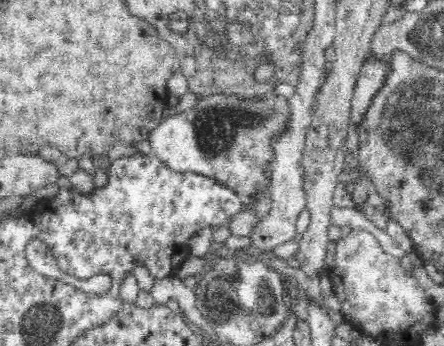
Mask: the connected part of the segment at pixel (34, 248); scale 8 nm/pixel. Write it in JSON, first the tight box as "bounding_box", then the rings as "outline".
{"bounding_box":[26,235,82,291],"outline":[[[33,235],[28,244],[26,244],[26,256],[29,260],[30,266],[37,270],[40,274],[48,278],[55,278],[61,280],[66,284],[72,284],[80,291],[82,291],[81,279],[77,276],[70,275],[58,267],[57,260],[50,252],[47,242],[37,235]]]}

